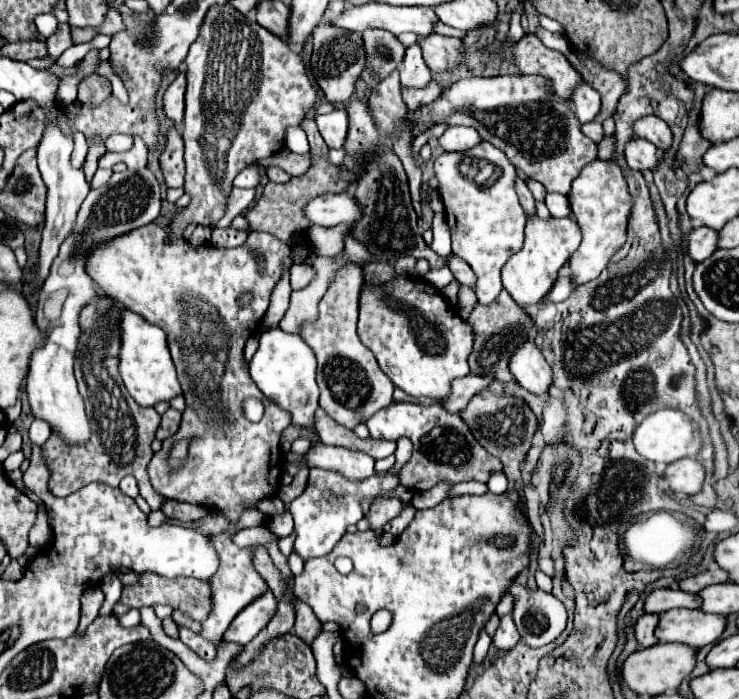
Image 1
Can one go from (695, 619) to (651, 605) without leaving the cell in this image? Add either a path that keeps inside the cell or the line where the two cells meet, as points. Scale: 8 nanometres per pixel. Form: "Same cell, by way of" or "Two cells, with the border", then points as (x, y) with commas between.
Two cells, with the border (660, 615), (664, 612), (668, 612), (668, 610), (678, 608), (701, 609)

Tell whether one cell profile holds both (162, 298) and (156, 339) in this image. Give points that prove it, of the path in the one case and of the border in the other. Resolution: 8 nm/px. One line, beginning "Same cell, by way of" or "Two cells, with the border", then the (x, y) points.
Two cells, with the border (125, 309), (131, 310), (134, 314), (139, 314), (144, 320), (159, 326), (166, 333), (168, 348), (177, 370), (183, 395)

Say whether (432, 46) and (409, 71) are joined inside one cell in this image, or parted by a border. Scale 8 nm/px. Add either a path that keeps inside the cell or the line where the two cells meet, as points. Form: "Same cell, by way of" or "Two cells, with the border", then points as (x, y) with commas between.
Two cells, with the border (418, 42), (421, 46), (424, 62), (426, 63), (426, 66), (428, 66), (428, 68), (434, 74)

